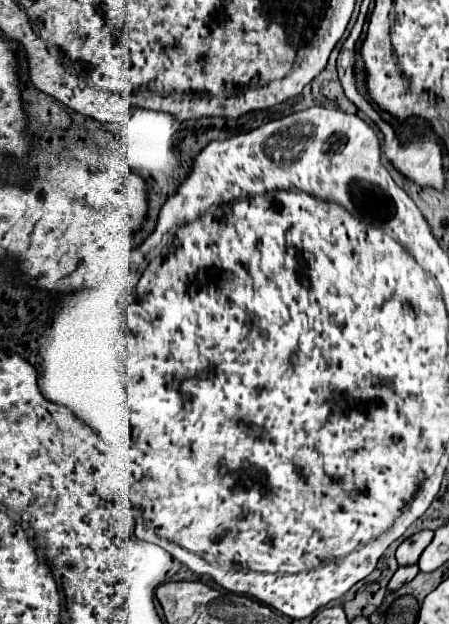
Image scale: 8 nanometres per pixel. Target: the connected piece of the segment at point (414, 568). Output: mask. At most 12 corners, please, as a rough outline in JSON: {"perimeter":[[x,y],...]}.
{"perimeter":[[418,564],[400,566],[388,590],[398,590],[418,574]]}

